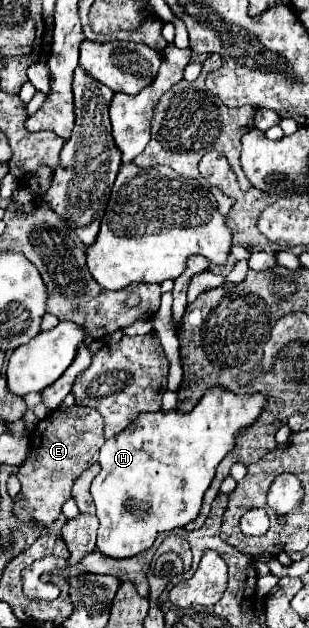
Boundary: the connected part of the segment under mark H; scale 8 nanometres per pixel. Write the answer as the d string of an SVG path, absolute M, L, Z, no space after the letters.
M213 387L191 413L143 413L123 433L107 439L99 455L101 473L91 485L99 513L99 553L127 559L151 549L161 531L195 521L201 513L203 495L215 477L215 467L233 449L235 437L253 425L263 405L265 397L259 393L239 397Z

